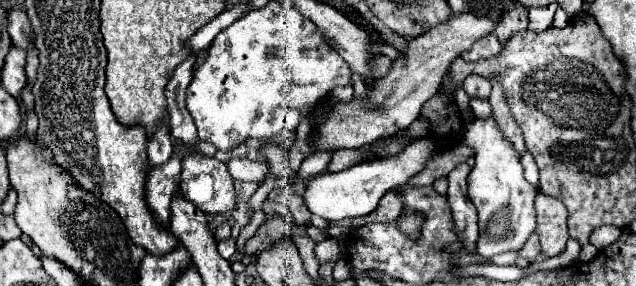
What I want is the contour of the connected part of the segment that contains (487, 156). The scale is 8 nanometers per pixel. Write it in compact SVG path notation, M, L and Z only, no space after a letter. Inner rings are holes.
M491 78L491 84L493 84L493 92L489 96L489 102L491 102L491 108L493 108L493 116L489 118L479 118L479 120L473 120L471 124L465 124L463 128L463 134L461 134L461 144L457 144L455 148L447 150L445 154L437 154L435 158L431 158L431 162L427 164L425 172L419 172L419 176L411 178L411 182L407 182L407 186L427 186L427 184L433 184L437 178L443 178L447 176L459 162L465 162L469 156L473 156L473 150L475 150L475 166L467 178L467 184L469 184L469 198L471 202L475 204L477 212L479 212L479 240L477 240L477 254L483 256L483 258L493 258L495 254L501 254L501 252L507 252L507 250L519 250L523 248L523 244L527 242L527 238L533 234L535 230L535 194L537 194L537 188L533 188L525 176L523 176L523 164L521 164L521 156L525 152L525 140L523 140L523 132L519 128L519 124L515 124L515 118L511 116L511 108L507 104L507 94L505 94L505 88L501 86L501 80L499 78ZM511 204L511 210L509 210L509 226L505 232L501 232L501 228L493 226L493 216L497 212L501 212L503 208L507 208Z

